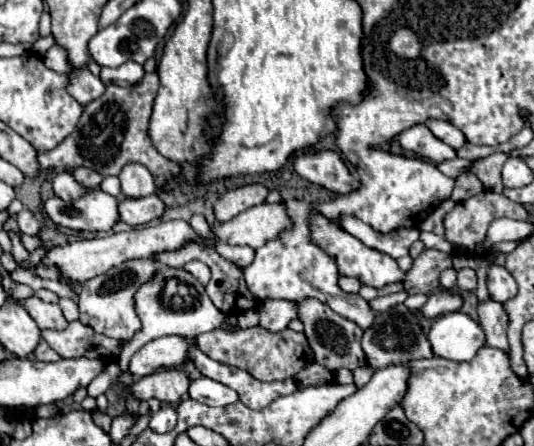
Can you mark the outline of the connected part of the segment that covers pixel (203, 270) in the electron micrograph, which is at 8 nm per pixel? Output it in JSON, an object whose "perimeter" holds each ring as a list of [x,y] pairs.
{"perimeter":[[[189,261],[189,263],[183,265],[183,269],[189,271],[193,277],[197,277],[203,285],[207,285],[209,279],[211,279],[211,271],[209,271],[209,267],[207,267],[205,263],[201,263],[201,261]]]}

